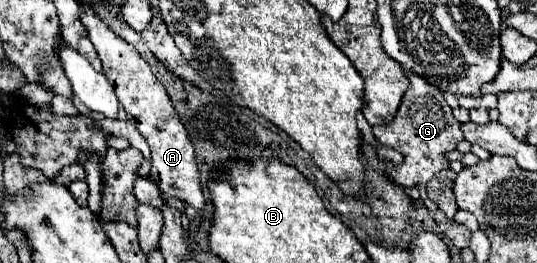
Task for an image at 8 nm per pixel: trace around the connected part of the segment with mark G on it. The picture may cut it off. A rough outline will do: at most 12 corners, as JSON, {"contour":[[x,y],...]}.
{"contour":[[410,73],[382,145],[404,155],[386,163],[396,185],[426,185],[464,137],[442,91]]}

